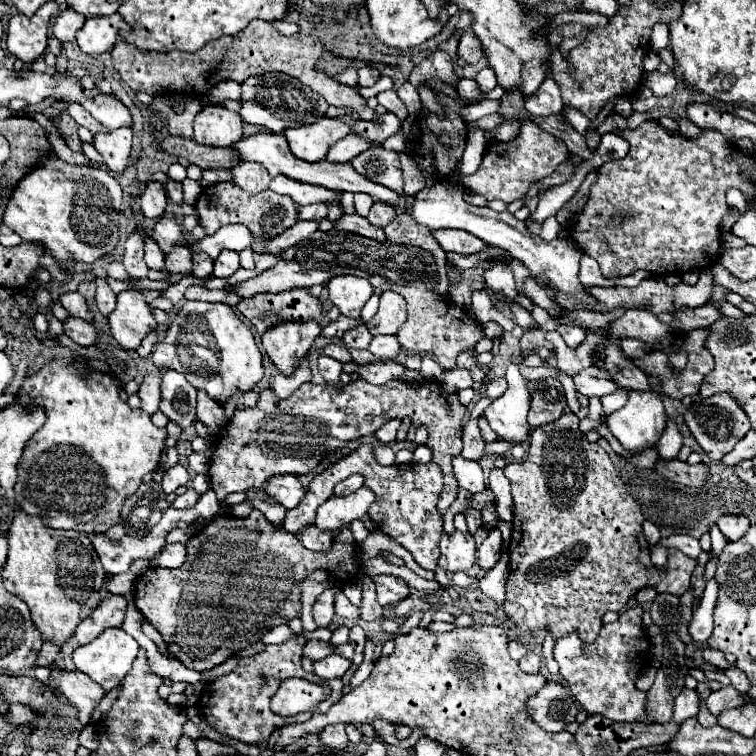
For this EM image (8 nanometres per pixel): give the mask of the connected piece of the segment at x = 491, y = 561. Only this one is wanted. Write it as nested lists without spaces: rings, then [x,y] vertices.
[[[493,529],[477,551],[477,565],[481,569],[493,569],[495,563],[499,561],[499,551],[501,551],[501,531]]]

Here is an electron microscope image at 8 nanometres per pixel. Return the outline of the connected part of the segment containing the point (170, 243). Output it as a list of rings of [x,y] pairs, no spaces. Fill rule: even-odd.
[[[171,215],[161,217],[161,221],[155,225],[153,239],[161,247],[163,253],[173,249],[175,245],[185,245],[185,241],[183,241],[183,227]]]

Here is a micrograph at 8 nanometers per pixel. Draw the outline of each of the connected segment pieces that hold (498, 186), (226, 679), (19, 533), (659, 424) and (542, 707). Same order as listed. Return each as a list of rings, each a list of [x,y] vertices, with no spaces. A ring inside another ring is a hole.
[[[525,121],[521,127],[521,133],[507,143],[491,143],[483,155],[483,163],[475,175],[463,177],[463,185],[469,191],[475,191],[483,195],[487,201],[501,199],[503,203],[511,203],[517,199],[523,199],[529,191],[529,187],[543,177],[551,175],[557,165],[561,165],[567,159],[569,151],[561,139],[549,135],[535,123]]]
[[[291,637],[281,645],[267,645],[265,651],[253,655],[253,657],[243,657],[239,665],[229,673],[213,683],[209,683],[199,699],[199,711],[205,717],[205,721],[219,731],[221,735],[233,737],[243,743],[267,743],[271,733],[275,729],[281,729],[289,723],[303,723],[311,719],[311,713],[299,713],[293,717],[281,717],[271,711],[269,703],[271,697],[277,693],[279,685],[289,679],[289,677],[307,677],[311,681],[317,679],[315,673],[305,673],[301,667],[301,657],[303,657],[303,647],[305,647],[305,637]],[[263,677],[269,677],[265,681]]]
[[[17,513],[7,533],[7,539],[9,539],[9,557],[3,567],[5,589],[29,605],[33,625],[39,629],[43,641],[51,641],[59,647],[65,645],[65,641],[73,635],[75,627],[85,617],[89,617],[93,609],[101,603],[99,591],[103,587],[105,571],[89,541],[89,535],[77,531],[55,531],[45,527],[39,517],[25,517],[25,513]]]
[[[629,391],[627,403],[607,415],[611,433],[629,451],[655,447],[665,429],[665,409],[657,391]]]
[[[549,681],[537,695],[529,697],[527,713],[545,731],[559,733],[575,721],[577,705],[565,685]]]

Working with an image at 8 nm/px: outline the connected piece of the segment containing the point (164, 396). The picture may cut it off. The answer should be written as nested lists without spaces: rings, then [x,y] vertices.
[[[167,371],[161,381],[161,405],[159,409],[169,417],[171,423],[177,423],[181,429],[187,429],[195,423],[195,393],[193,385],[185,381],[183,373]]]

